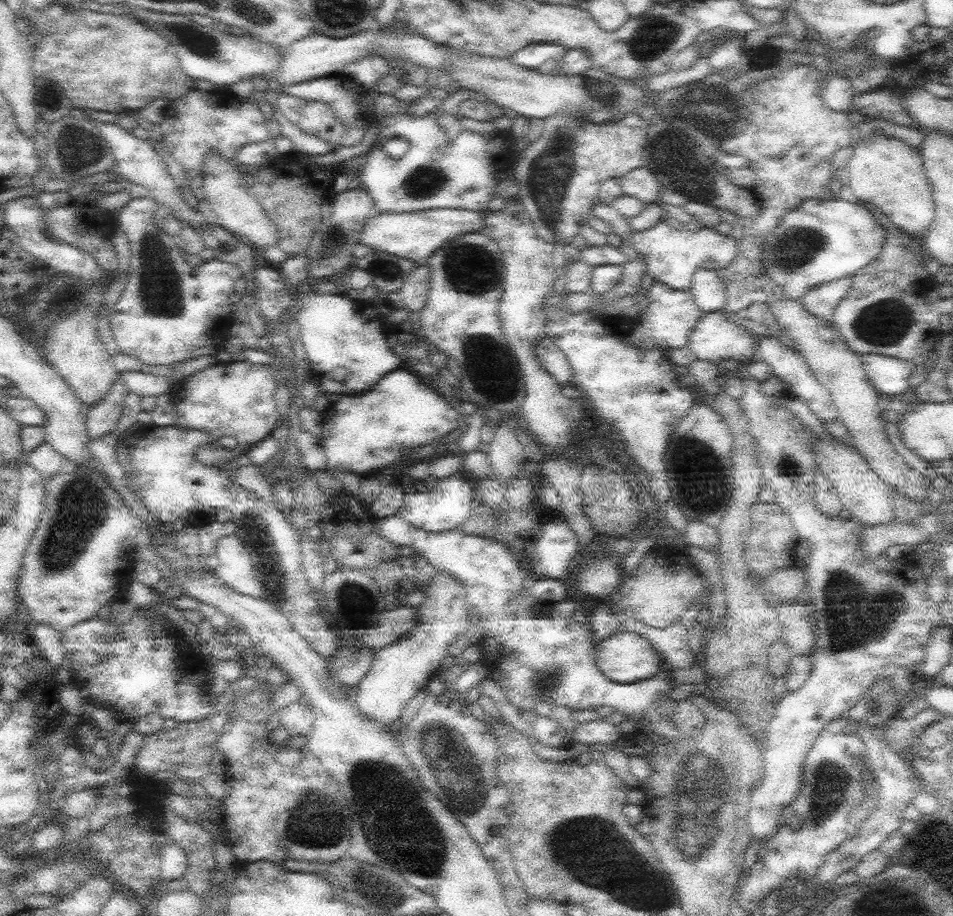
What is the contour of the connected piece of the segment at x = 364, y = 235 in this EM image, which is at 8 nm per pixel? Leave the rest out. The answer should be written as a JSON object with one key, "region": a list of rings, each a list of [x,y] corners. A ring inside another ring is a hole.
{"region":[[[430,209],[420,212],[383,212],[368,218],[359,234],[359,242],[377,251],[396,254],[410,260],[428,260],[434,252],[443,247],[449,240],[486,230],[483,212],[460,209]]]}

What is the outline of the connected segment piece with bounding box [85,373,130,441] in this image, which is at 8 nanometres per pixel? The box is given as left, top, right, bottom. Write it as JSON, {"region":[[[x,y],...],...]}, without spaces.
{"region":[[[120,373],[102,401],[85,411],[87,431],[92,441],[110,435],[116,428],[122,417],[128,392],[130,390]]]}

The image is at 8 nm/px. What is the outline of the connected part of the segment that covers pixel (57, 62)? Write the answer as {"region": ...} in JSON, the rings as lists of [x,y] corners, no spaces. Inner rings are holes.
{"region":[[[56,1],[43,11],[25,3],[21,16],[31,19],[42,36],[39,44],[33,46],[34,77],[60,85],[70,97],[76,112],[86,108],[96,113],[140,110],[157,98],[166,97],[172,102],[185,97],[194,87],[195,81],[182,71],[177,48],[134,15],[102,13],[88,8],[68,12]]]}

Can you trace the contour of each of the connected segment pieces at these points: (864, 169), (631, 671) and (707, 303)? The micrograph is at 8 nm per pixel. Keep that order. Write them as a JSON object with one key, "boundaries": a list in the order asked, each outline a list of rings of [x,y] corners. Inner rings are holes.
{"boundaries":[[[[880,130],[873,132],[867,139],[855,142],[854,147],[855,151],[844,173],[846,186],[861,202],[875,204],[902,231],[914,234],[916,238],[922,241],[934,220],[935,202],[933,188],[929,183],[923,165],[923,156],[919,149],[912,147],[904,140],[888,136]]],[[[620,631],[596,644],[596,662],[600,670],[618,684],[630,684],[654,676],[664,668],[663,659],[659,652],[650,643],[650,640],[642,636],[638,631]]],[[[701,267],[696,272],[689,290],[692,292],[694,304],[703,315],[720,311],[726,306],[726,286],[715,269]]]]}

